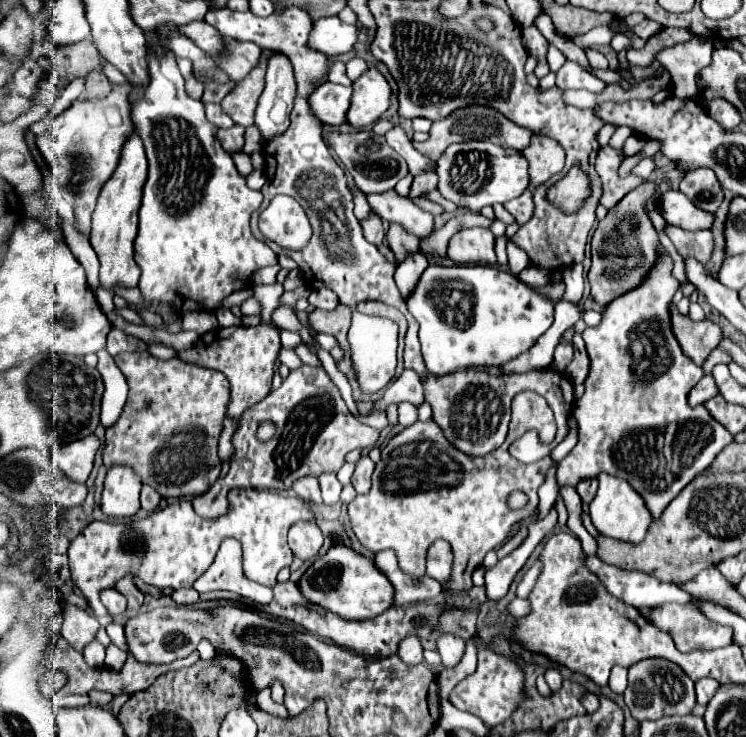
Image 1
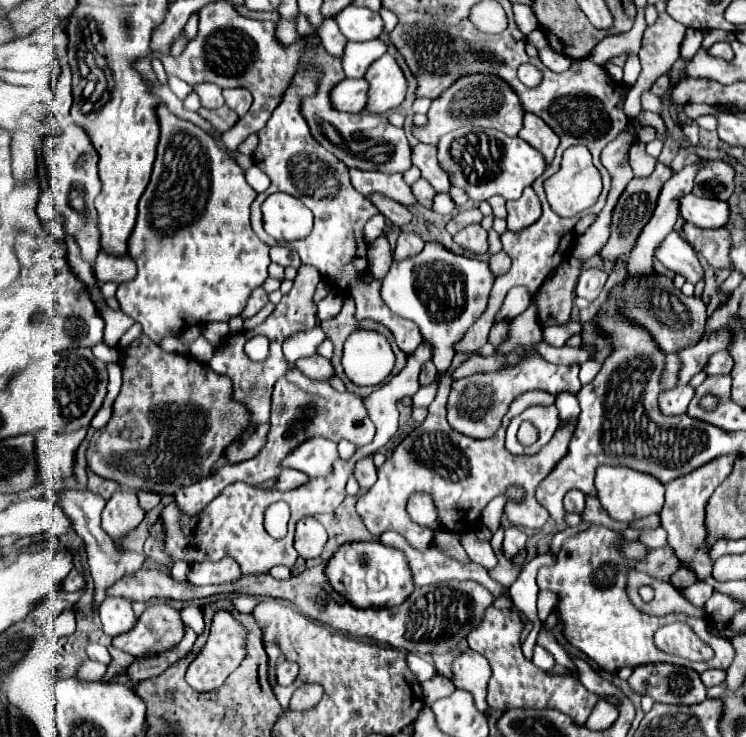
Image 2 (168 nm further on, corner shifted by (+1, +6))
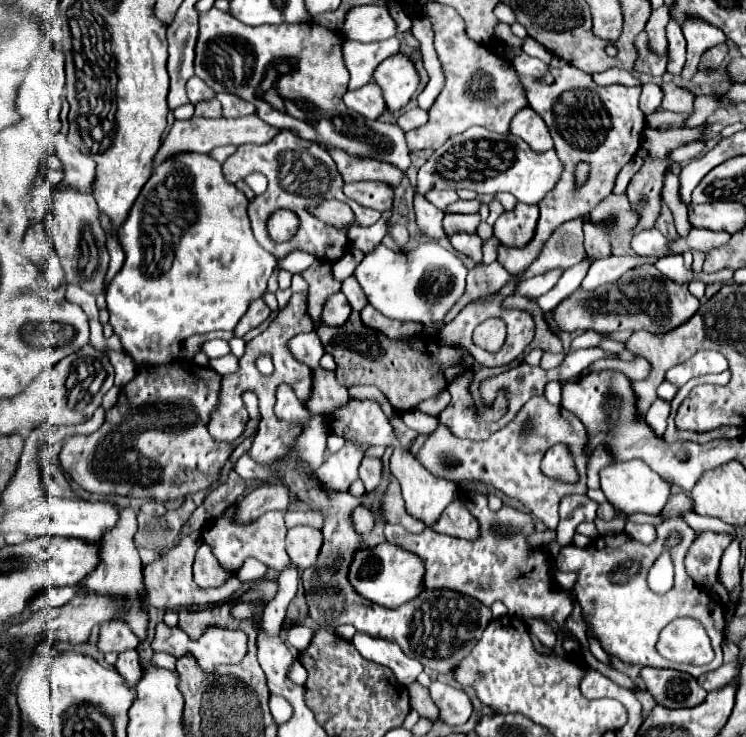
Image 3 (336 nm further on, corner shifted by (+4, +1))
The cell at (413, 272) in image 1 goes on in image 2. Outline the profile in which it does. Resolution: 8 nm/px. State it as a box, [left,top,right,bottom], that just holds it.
[394,232,424,260]

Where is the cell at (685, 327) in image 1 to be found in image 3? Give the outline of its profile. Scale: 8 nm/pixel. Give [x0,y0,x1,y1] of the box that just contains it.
[555,265,699,335]

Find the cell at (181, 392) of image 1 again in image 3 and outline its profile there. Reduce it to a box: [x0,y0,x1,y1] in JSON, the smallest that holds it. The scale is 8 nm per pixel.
[61,359,259,501]

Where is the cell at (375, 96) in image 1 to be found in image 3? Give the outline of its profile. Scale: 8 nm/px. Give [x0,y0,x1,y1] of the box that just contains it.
[373,53,419,111]

